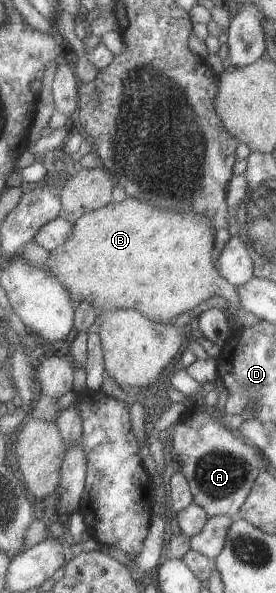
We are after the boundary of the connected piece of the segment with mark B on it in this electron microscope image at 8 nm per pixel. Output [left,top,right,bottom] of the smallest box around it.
[42,196,240,323]

